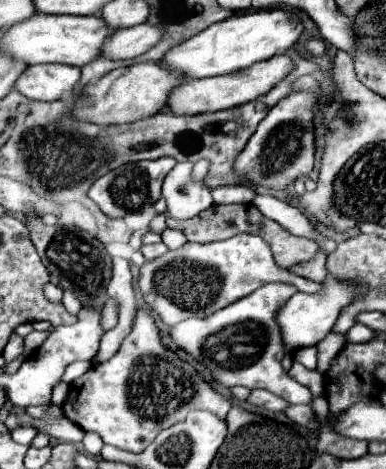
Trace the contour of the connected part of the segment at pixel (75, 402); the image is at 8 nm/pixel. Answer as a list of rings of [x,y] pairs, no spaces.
[[[137,309],[133,327],[119,351],[109,361],[93,365],[91,371],[75,379],[61,409],[65,417],[83,431],[97,433],[103,443],[137,453],[143,451],[159,431],[183,421],[189,411],[207,409],[225,417],[231,405],[231,399],[211,389],[191,363],[179,359],[175,351],[163,345],[153,315]]]

